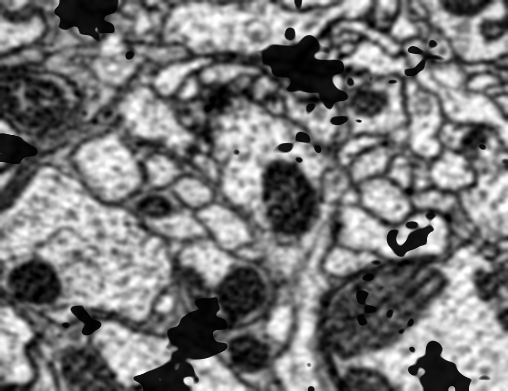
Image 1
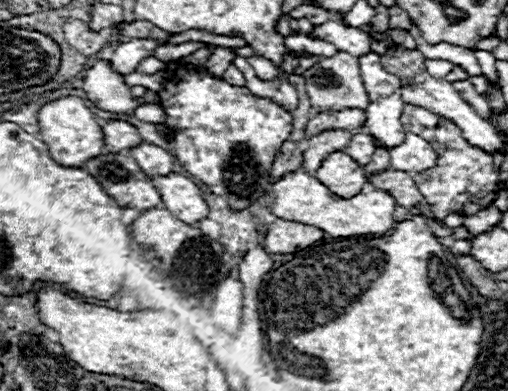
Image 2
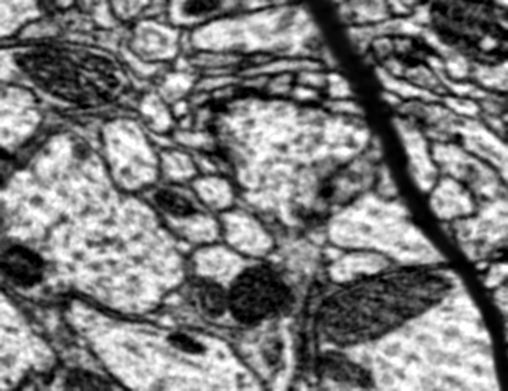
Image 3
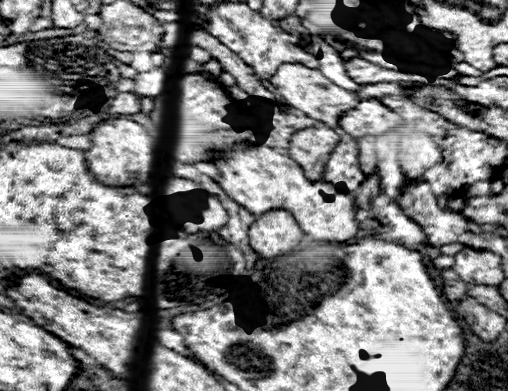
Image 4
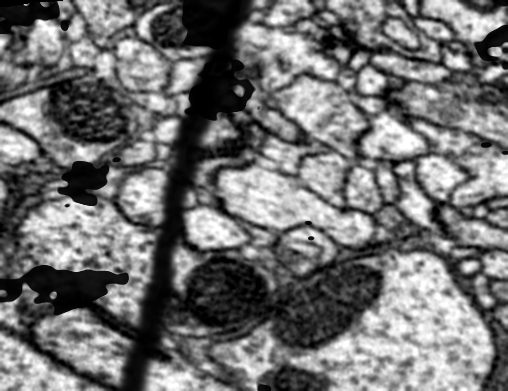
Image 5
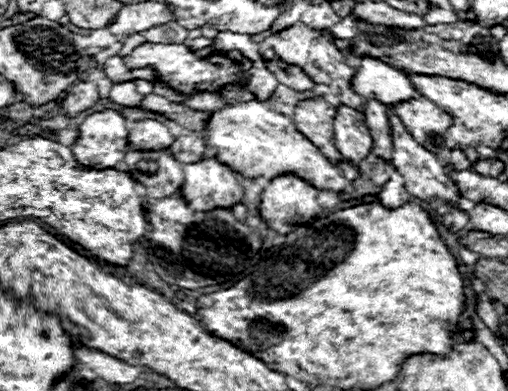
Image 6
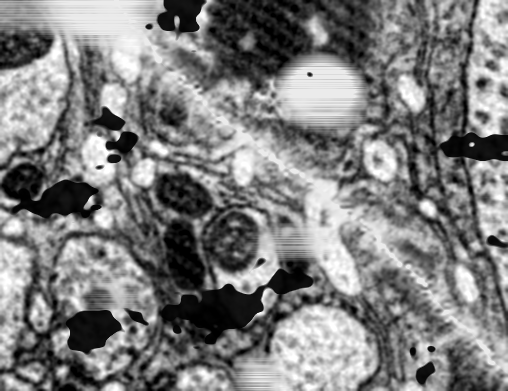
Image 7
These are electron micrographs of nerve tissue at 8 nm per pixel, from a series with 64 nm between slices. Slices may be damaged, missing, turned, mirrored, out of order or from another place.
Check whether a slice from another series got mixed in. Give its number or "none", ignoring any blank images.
7

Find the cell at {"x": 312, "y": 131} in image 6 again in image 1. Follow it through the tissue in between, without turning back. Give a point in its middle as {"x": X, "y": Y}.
{"x": 373, "y": 163}

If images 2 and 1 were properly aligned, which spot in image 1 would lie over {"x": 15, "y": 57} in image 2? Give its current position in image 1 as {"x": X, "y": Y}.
{"x": 44, "y": 99}

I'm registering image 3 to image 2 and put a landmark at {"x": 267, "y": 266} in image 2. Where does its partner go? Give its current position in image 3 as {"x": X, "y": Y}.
{"x": 329, "y": 291}

